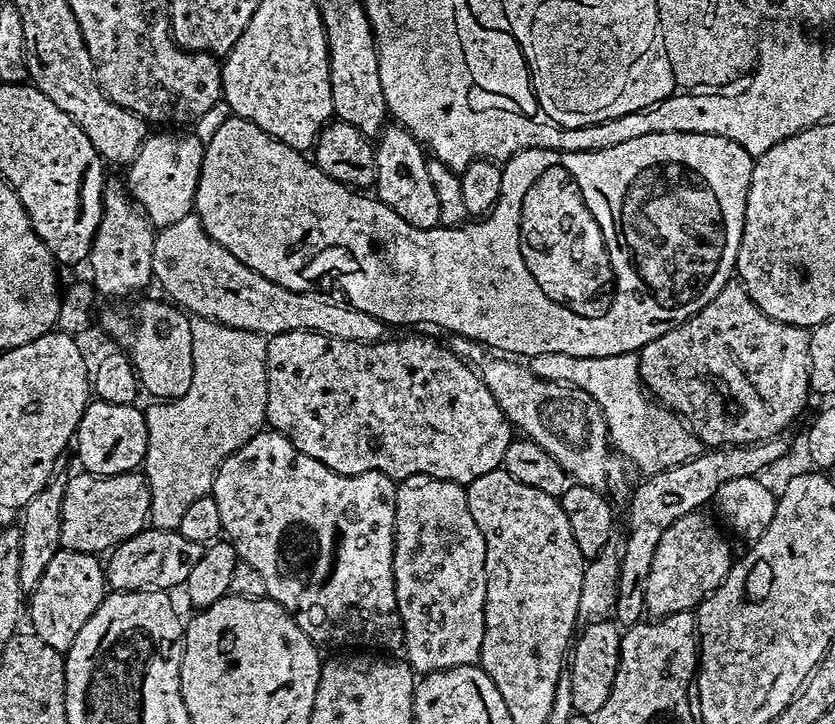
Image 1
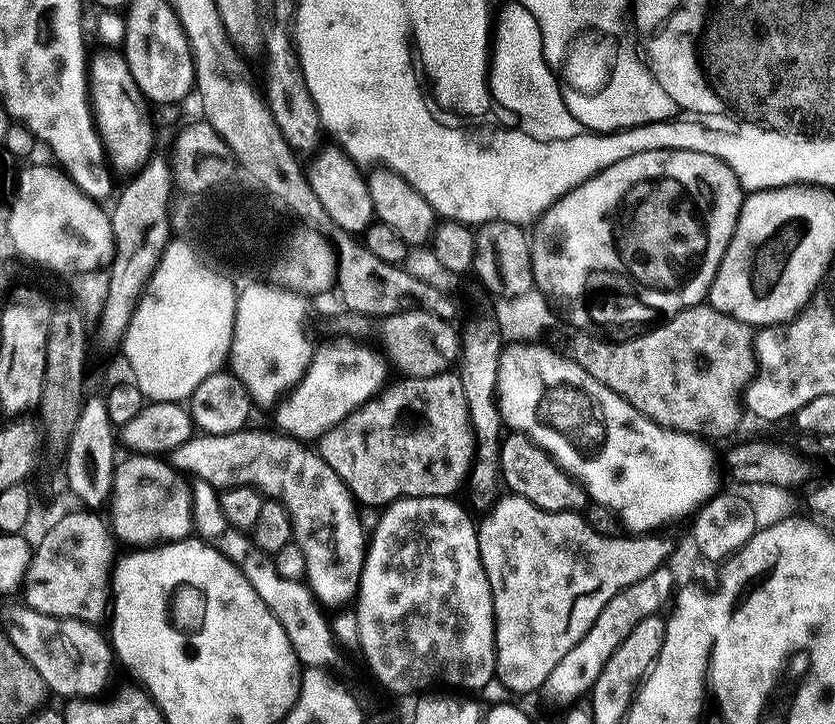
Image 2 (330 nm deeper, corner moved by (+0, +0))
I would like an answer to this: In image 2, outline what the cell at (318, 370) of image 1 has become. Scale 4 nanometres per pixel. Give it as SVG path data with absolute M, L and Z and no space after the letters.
M455 371L397 381L397 384L389 383L360 408L355 408L318 440L320 457L328 463L330 470L342 478L361 505L369 504L376 509L403 500L405 496L455 497L456 491L465 487L476 459L476 436L472 433L466 390L462 390L462 382Z

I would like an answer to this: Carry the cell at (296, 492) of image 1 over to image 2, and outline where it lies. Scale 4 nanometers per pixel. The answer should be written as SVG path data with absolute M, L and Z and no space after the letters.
M253 426L245 427L238 432L231 432L230 434L214 434L209 436L207 434L193 434L186 442L182 442L182 446L178 446L170 454L170 463L177 473L187 474L189 477L197 480L205 480L210 482L210 486L217 490L223 490L225 488L255 488L261 496L269 500L277 500L280 505L284 507L288 512L288 518L292 523L292 538L296 544L298 550L302 552L302 558L304 559L304 580L307 587L310 589L313 597L325 609L338 608L334 610L340 610L343 604L351 605L355 601L356 594L360 590L360 575L364 569L364 553L366 551L366 528L364 532L364 524L360 521L361 509L358 507L357 501L354 499L352 492L342 482L342 478L338 478L338 474L334 474L334 470L330 470L328 463L320 457L319 451L313 450L312 452L307 443L296 440L293 436L286 436L279 430L271 430L272 432L259 432L258 429L252 428Z

